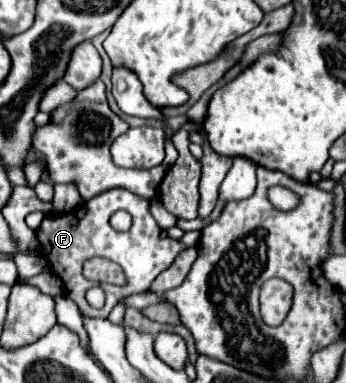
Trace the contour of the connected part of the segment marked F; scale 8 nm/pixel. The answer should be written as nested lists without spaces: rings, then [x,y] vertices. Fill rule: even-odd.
[[[114,188],[110,192],[104,192],[104,194],[96,196],[96,198],[90,198],[76,212],[46,216],[42,220],[42,224],[38,226],[36,238],[40,242],[40,254],[48,260],[52,272],[66,284],[66,296],[70,296],[80,306],[80,312],[84,316],[88,316],[88,318],[108,318],[110,310],[118,304],[120,298],[136,294],[136,292],[146,292],[150,288],[150,284],[154,282],[154,278],[160,272],[164,272],[182,250],[188,248],[186,244],[182,244],[178,240],[172,240],[168,236],[166,238],[160,236],[160,228],[158,228],[156,220],[152,218],[152,214],[148,210],[148,204],[150,204],[148,200],[142,200],[128,190]],[[116,210],[126,210],[134,216],[130,232],[116,232],[110,226],[108,218]],[[92,256],[106,256],[108,260],[112,260],[116,264],[122,264],[122,270],[128,278],[126,286],[106,284],[102,287],[106,299],[104,308],[100,308],[100,310],[90,308],[90,304],[84,298],[86,290],[96,286],[94,282],[88,282],[82,276],[82,264]]]

